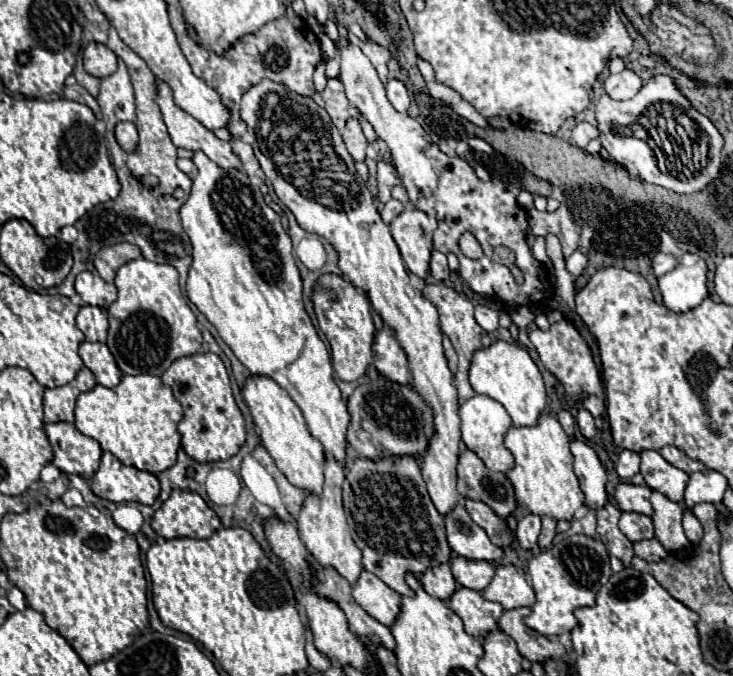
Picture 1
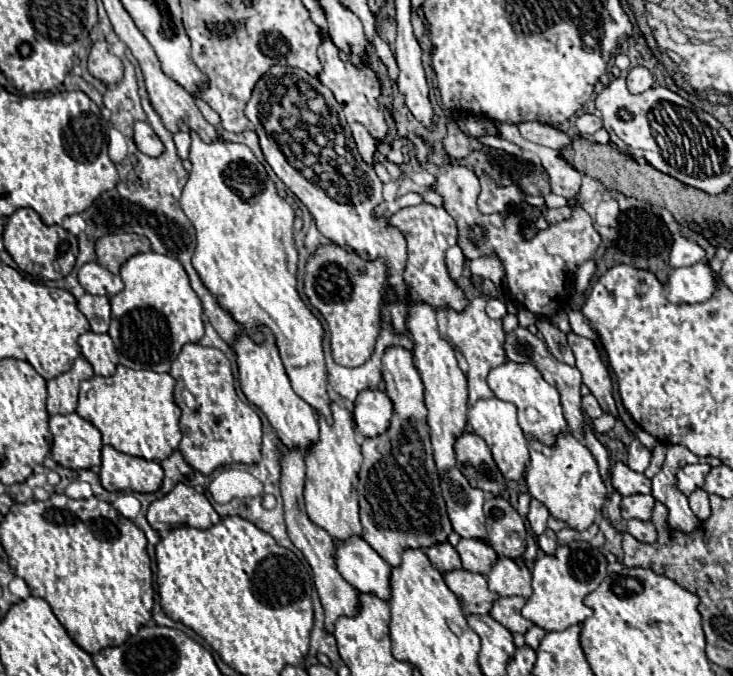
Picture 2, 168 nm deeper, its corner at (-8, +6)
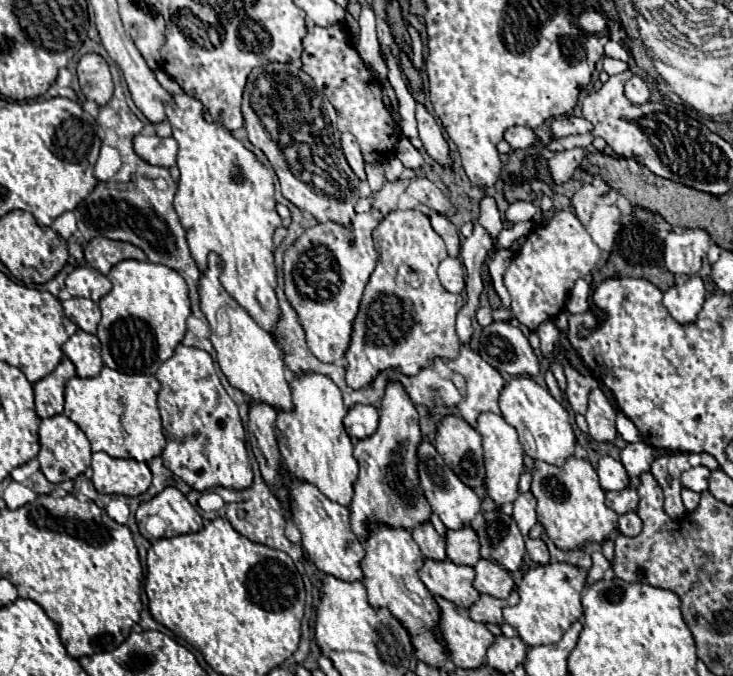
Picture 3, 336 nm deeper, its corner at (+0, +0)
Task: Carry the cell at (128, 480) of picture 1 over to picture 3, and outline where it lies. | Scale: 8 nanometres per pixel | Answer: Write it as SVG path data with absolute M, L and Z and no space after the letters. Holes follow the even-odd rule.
M95 452L91 470L91 480L99 494L141 496L151 486L151 470L145 462L111 458L105 452Z

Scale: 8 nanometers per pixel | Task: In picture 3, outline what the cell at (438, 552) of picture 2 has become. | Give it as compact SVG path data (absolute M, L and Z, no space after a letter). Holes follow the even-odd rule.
M427 522L425 526L415 528L411 534L413 534L413 540L417 542L417 546L419 546L419 550L423 552L425 558L437 560L437 562L443 562L447 558L445 540L435 532L433 524Z

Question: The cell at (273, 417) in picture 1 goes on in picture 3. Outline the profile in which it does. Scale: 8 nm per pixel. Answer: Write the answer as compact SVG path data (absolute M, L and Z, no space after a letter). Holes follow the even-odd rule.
M215 254L209 256L209 268L201 274L199 280L199 296L201 296L201 310L209 322L213 348L217 350L217 362L221 372L227 376L229 384L241 390L247 398L257 404L269 404L275 410L291 412L291 386L285 380L285 362L281 356L281 348L273 342L271 334L267 334L255 320L223 290L219 284L221 264Z

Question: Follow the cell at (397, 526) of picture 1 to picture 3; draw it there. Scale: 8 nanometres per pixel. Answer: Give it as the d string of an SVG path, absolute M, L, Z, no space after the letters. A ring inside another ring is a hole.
M389 380L381 398L381 416L377 432L355 444L359 478L355 482L355 496L349 506L349 524L361 544L365 544L369 536L369 524L413 530L429 522L431 506L423 494L417 472L417 448L421 440L423 434L419 430L419 414L405 386L397 380Z

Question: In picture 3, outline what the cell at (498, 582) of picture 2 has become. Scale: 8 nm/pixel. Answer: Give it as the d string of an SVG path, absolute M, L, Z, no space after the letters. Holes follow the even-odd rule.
M481 558L475 566L475 574L477 576L473 580L473 586L479 594L489 594L489 596L505 600L505 598L509 598L509 594L515 586L511 574L491 560Z

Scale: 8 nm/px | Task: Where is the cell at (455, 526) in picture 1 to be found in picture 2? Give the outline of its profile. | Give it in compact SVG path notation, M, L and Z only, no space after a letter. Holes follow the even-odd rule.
M451 468L441 476L441 492L453 530L463 538L483 540L487 536L483 516L485 492L473 488L459 468Z

